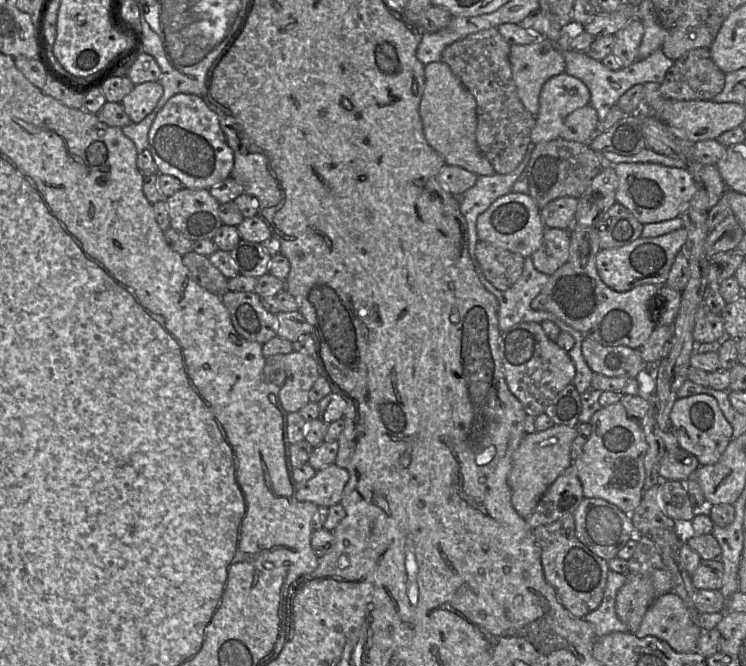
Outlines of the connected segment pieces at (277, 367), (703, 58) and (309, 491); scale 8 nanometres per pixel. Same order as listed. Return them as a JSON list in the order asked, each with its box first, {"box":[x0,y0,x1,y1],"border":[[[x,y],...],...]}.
[{"box":[265,351,320,413],"border":[[[293,351],[266,357],[265,376],[267,371],[275,377],[285,377],[279,398],[285,411],[292,413],[310,402],[309,392],[320,376],[320,365],[316,356]]]},{"box":[660,48,725,101],"border":[[[707,48],[693,49],[674,61],[660,84],[661,94],[677,101],[712,100],[724,88],[725,73],[715,64]]]},{"box":[297,464,349,507],"border":[[[332,464],[318,470],[314,477],[298,484],[297,499],[317,506],[331,507],[339,504],[344,487],[349,481],[349,472]]]}]

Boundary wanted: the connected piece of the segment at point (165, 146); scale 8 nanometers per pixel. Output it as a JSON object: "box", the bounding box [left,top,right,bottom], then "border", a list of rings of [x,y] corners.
{"box":[148,93,233,189],"border":[[[178,93],[167,101],[150,127],[148,143],[158,173],[176,177],[185,188],[210,189],[230,177],[233,169],[233,150],[227,144],[219,116],[203,97],[196,94]]]}

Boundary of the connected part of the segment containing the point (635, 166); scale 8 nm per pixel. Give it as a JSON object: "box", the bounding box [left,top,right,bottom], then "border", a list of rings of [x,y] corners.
{"box":[614,163,698,224],"border":[[[619,163],[614,167],[619,179],[616,202],[626,207],[642,224],[680,217],[697,191],[698,184],[687,168],[654,163]]]}

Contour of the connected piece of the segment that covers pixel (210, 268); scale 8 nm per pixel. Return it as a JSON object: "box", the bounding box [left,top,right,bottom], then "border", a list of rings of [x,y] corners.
{"box":[182,251,229,295],"border":[[[192,251],[183,255],[182,260],[194,281],[209,292],[223,295],[229,291],[228,279],[210,262],[208,256]]]}

